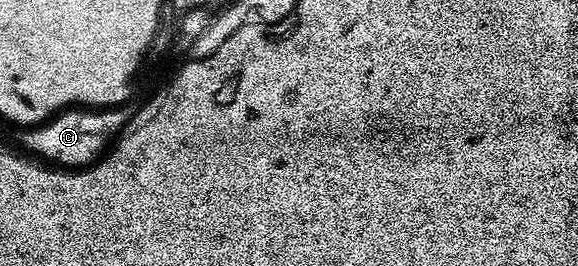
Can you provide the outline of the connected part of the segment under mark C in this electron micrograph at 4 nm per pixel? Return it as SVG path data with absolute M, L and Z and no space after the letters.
M73 101L70 105L62 105L48 111L48 116L42 121L27 124L21 130L24 132L20 135L20 143L25 147L23 148L25 152L33 151L28 153L33 156L41 155L36 157L49 164L59 165L64 169L80 169L91 164L113 142L114 137L119 136L129 126L130 120L140 106L126 105L122 109L104 111L100 109L100 103L85 105L83 101Z

